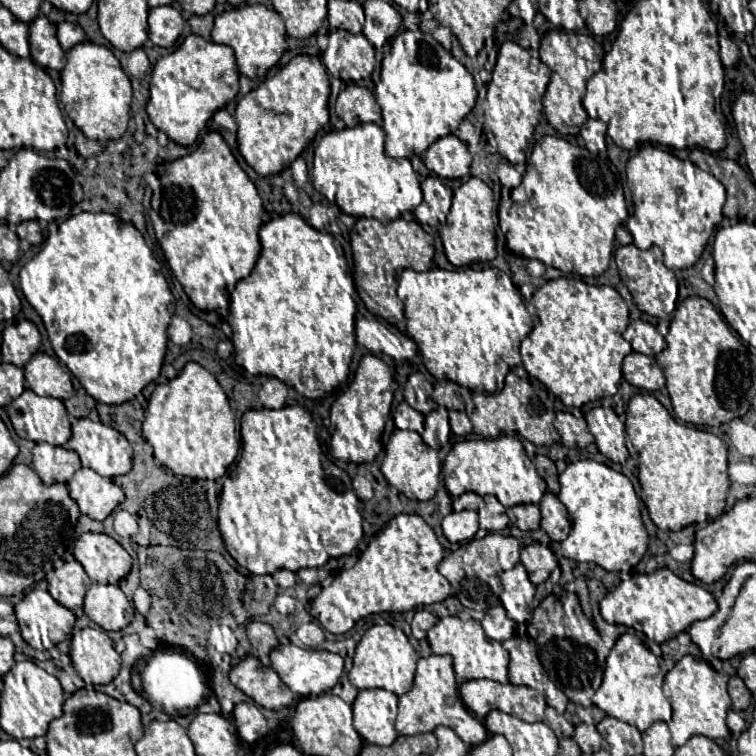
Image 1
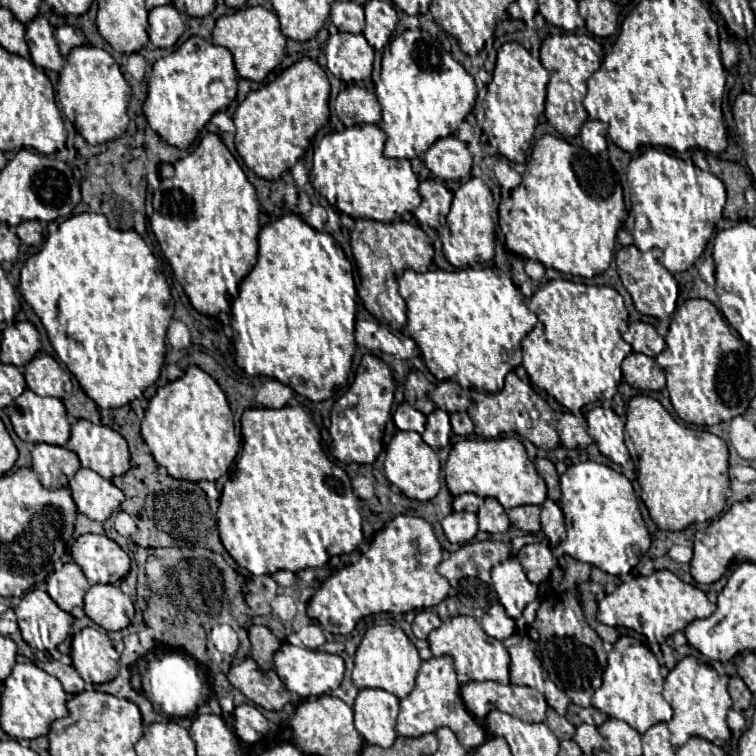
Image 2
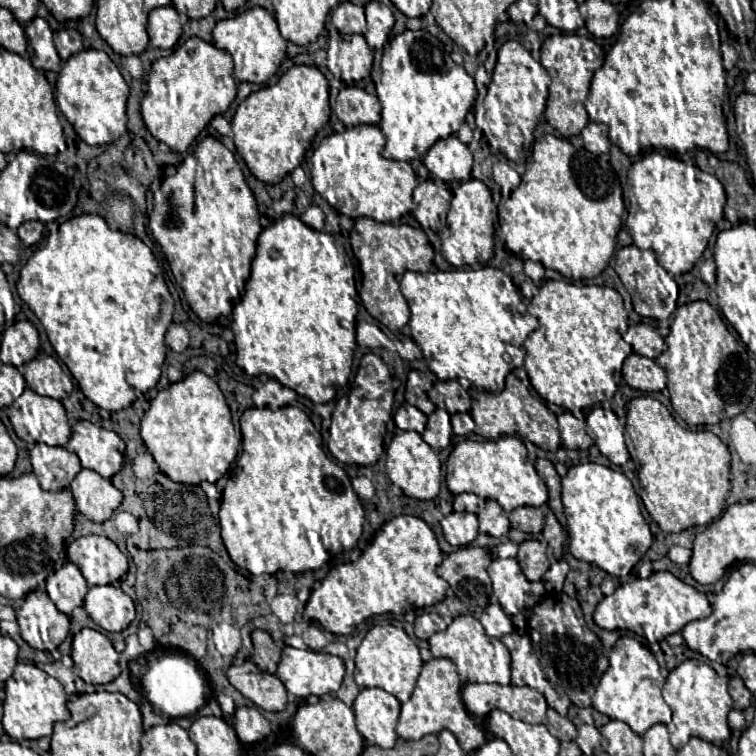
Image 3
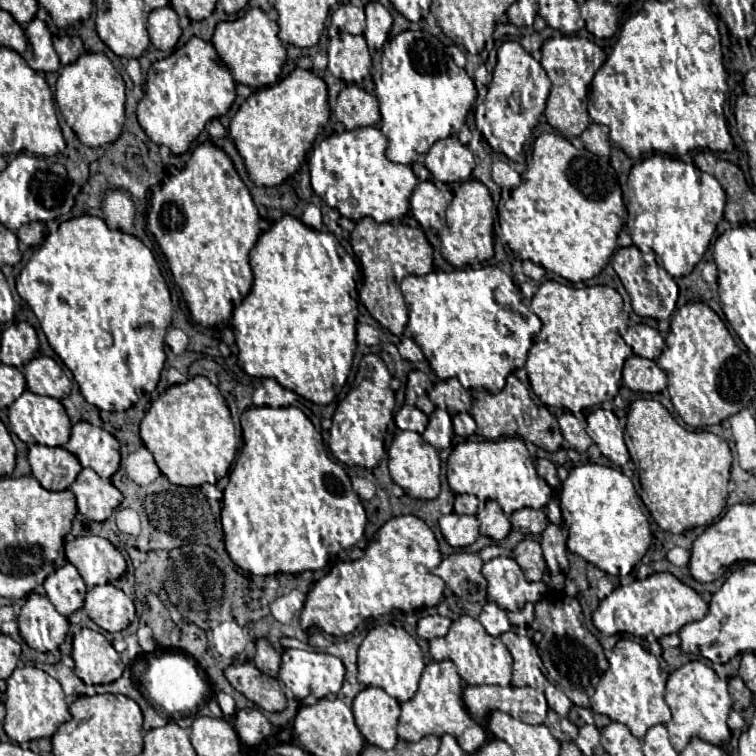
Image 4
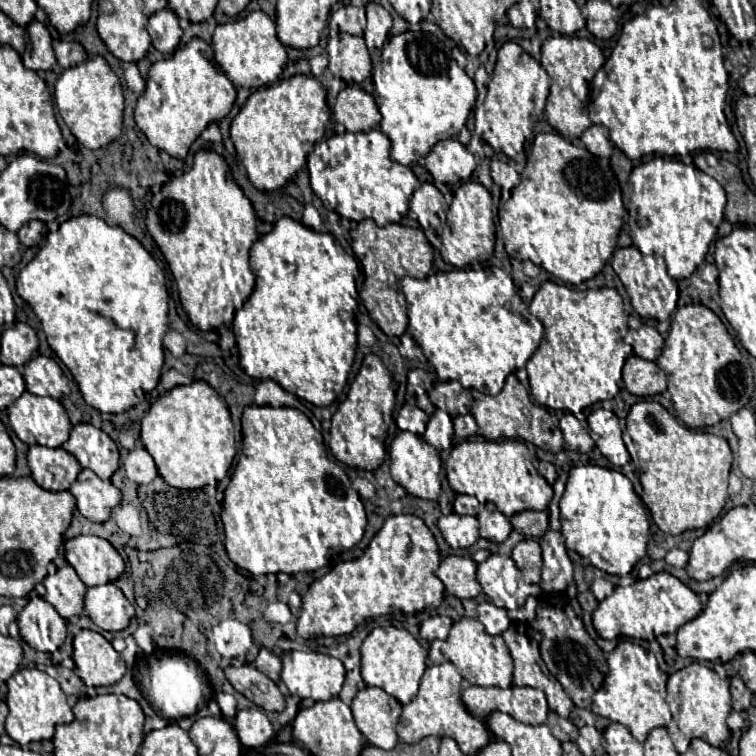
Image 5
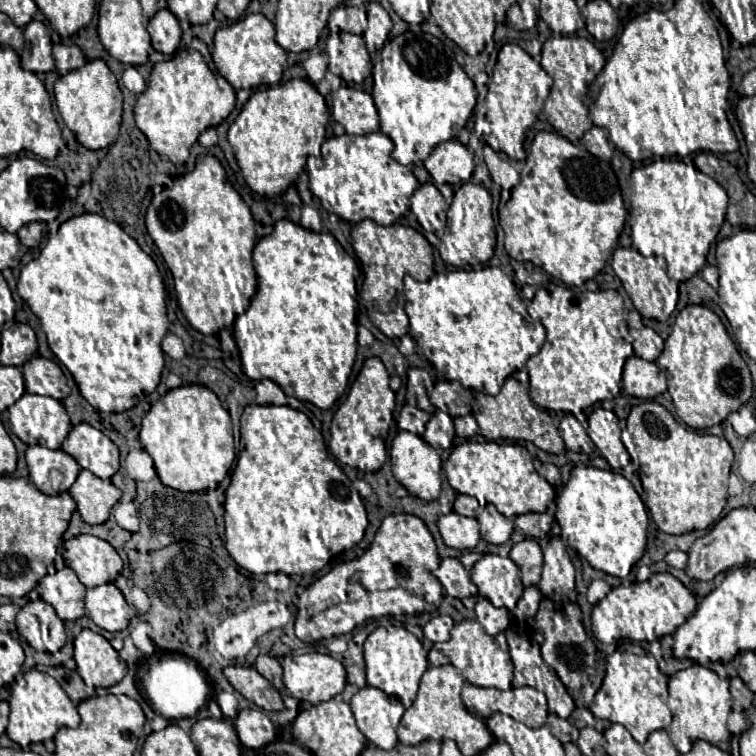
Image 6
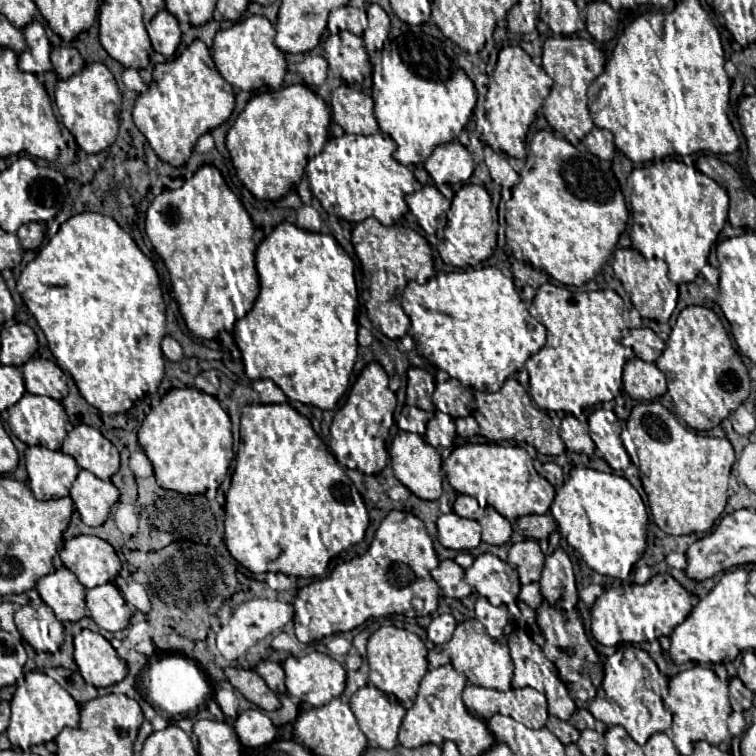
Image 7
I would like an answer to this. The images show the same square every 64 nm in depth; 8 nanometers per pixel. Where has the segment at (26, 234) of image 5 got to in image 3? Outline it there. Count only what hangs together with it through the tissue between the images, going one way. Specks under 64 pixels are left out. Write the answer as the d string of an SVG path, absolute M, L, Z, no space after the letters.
M24 222L18 228L18 238L26 246L39 244L44 238L44 224L42 222Z

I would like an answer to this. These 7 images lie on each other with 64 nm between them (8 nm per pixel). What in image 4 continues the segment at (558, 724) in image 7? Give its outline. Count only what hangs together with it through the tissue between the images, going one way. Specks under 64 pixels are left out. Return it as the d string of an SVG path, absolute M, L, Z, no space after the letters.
M554 710L548 712L548 718L546 718L544 724L550 728L550 732L552 732L560 742L574 741L578 736L578 727L568 718L558 716Z

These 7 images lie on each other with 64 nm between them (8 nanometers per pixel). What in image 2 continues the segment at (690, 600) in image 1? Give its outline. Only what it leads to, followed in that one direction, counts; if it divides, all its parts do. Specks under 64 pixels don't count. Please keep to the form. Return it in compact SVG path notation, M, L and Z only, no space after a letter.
M656 570L650 576L638 576L632 582L620 584L612 594L608 594L598 608L598 620L608 626L624 626L643 634L649 644L664 643L674 632L684 630L692 620L708 618L716 606L708 596L692 586L682 582L670 570Z

